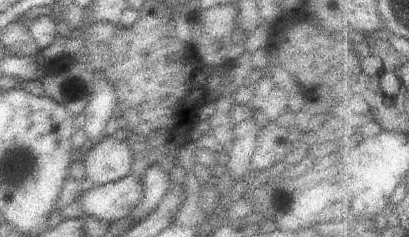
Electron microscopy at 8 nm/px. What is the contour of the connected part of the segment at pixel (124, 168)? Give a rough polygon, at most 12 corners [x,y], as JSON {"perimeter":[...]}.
{"perimeter":[[105,136],[85,150],[84,177],[93,186],[129,174],[133,153]]}

